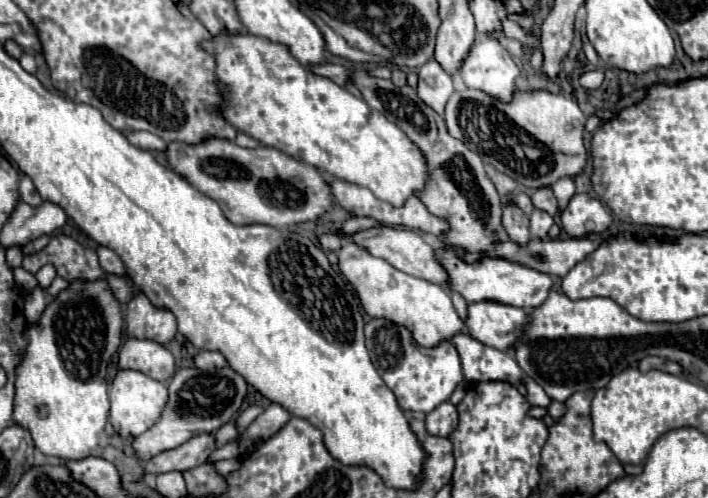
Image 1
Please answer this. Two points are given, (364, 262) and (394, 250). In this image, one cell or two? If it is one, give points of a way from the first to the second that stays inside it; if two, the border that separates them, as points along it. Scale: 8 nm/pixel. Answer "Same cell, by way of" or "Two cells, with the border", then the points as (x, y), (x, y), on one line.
Two cells, with the border (352, 239), (359, 246), (366, 248), (373, 256), (387, 260), (397, 270), (427, 280), (427, 282), (438, 284), (444, 289), (449, 290)

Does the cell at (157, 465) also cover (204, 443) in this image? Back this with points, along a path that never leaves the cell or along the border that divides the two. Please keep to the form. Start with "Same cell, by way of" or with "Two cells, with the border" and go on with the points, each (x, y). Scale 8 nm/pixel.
Same cell, by way of (180, 453)

